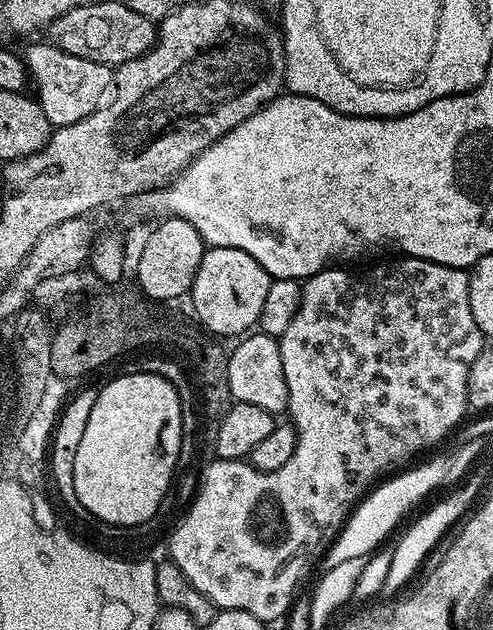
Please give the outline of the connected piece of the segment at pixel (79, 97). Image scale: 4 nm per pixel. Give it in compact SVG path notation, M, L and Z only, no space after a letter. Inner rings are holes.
M45 40L24 50L23 57L33 86L37 88L36 99L55 128L75 124L91 116L91 112L98 110L106 101L115 82L114 67L104 66L95 60L71 56L71 52L63 52Z

